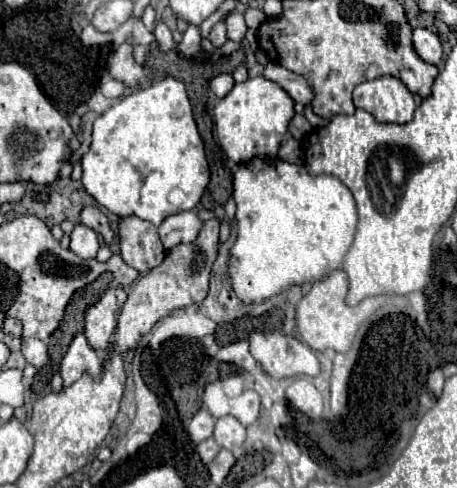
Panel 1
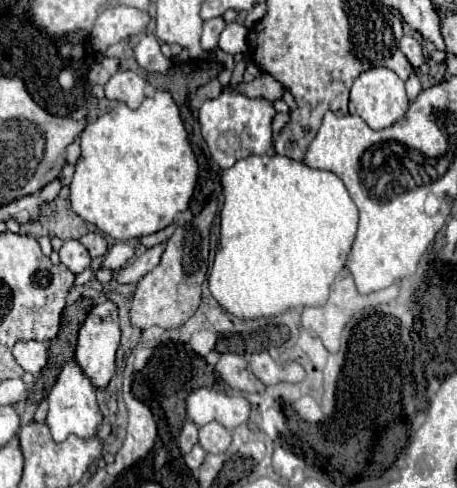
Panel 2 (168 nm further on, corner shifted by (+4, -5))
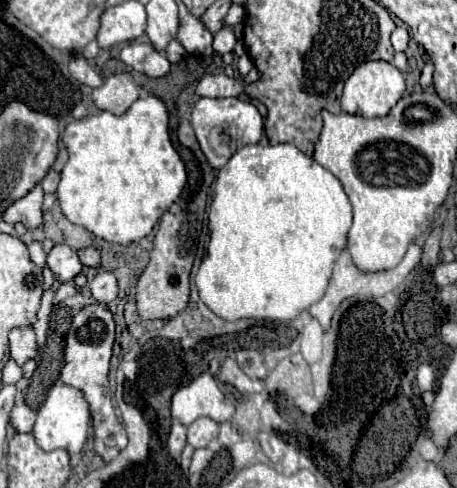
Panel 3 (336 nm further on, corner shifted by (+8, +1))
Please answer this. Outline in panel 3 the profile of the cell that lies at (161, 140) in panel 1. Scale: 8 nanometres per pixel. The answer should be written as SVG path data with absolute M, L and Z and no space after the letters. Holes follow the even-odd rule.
M154 95L138 99L122 115L98 111L96 115L72 121L68 123L62 139L70 153L70 159L62 169L62 179L56 191L62 213L72 223L86 227L104 241L128 245L146 237L160 221L160 217L168 211L168 207L180 197L186 185L186 167L170 141L166 105L162 103L162 99Z

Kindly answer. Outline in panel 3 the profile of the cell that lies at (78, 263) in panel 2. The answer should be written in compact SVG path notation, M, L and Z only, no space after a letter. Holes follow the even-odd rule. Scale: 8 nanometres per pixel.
M54 245L54 249L50 251L50 257L48 257L48 267L52 269L54 277L60 279L60 281L70 281L74 279L80 271L82 271L82 263L78 259L78 253L76 249L72 249L70 245Z

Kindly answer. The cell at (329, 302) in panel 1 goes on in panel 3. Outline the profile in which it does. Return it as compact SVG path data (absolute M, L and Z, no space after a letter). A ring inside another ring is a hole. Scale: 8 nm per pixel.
M412 243L412 245L408 247L408 251L406 251L402 263L398 263L394 269L388 269L388 271L384 271L384 273L360 273L360 271L352 265L350 253L348 253L348 251L342 251L340 259L338 259L336 265L334 265L334 273L332 273L330 285L328 285L328 289L326 289L326 295L324 295L318 303L314 303L314 305L308 309L308 313L310 313L314 319L320 321L320 325L322 325L324 331L328 331L328 329L330 329L330 319L332 319L334 311L338 309L338 305L340 305L344 299L348 299L348 297L352 297L352 295L358 295L358 293L360 293L360 295L380 297L380 295L384 295L384 293L396 289L396 287L406 279L406 275L418 265L420 253L422 253L422 247L418 247L416 243Z

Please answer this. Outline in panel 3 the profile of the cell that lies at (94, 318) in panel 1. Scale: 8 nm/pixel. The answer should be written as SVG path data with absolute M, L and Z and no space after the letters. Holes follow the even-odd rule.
M88 305L72 319L72 327L66 335L64 367L60 371L60 379L72 387L82 389L90 403L90 413L94 419L94 445L96 445L96 453L104 461L112 461L126 447L126 433L116 419L112 399L106 389L112 345L114 345L114 319L110 309L104 305Z

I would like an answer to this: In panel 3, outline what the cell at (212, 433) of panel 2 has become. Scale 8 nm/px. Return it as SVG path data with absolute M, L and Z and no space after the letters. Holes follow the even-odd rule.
M200 417L196 419L192 425L188 425L188 443L192 447L208 447L208 443L212 439L218 437L220 425L208 417Z

